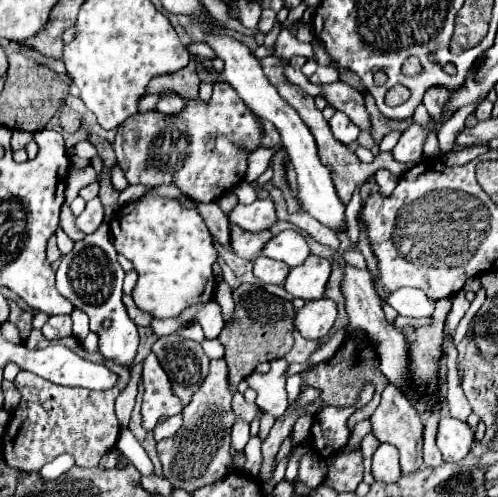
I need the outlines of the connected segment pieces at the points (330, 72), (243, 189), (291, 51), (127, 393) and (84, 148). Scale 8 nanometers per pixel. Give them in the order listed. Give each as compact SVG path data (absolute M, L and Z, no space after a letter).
M319 66L309 81L316 85L333 83L339 80L338 71L332 66Z
M242 181L240 185L238 185L238 189L234 189L234 193L238 195L238 199L240 199L240 203L242 205L250 205L250 203L254 203L258 197L256 197L256 191L250 187L250 183L246 183L246 181Z
M282 29L280 35L278 35L278 41L276 41L276 51L274 55L278 57L296 57L296 55L304 55L306 59L314 59L314 53L312 53L312 45L310 43L300 43L296 41L296 37L292 37L288 33L288 29Z
M143 362L136 364L131 369L129 384L115 401L115 413L122 429L128 428L131 413L135 406L136 395L138 393L138 383L142 375L142 363Z
M78 141L74 147L74 157L84 157L84 159L92 159L94 155L96 155L96 149L94 149L94 145L90 143L90 141Z

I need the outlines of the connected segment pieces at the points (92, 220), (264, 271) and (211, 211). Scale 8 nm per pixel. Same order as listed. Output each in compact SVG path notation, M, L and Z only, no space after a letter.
M92 199L86 203L86 209L76 217L76 227L82 233L92 233L96 231L100 225L104 223L104 207L100 203L100 199Z
M260 255L256 261L254 261L254 275L264 281L264 283L284 283L284 277L288 277L288 265L284 265L282 261L276 261L276 259L270 259L270 257L264 257Z
M210 203L210 205L198 205L198 211L210 231L210 235L216 239L216 243L220 243L222 247L230 247L230 223L226 213L222 213L222 209L218 207L218 203Z

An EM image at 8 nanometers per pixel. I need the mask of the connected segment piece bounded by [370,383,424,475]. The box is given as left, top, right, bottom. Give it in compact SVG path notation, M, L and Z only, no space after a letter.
M388 383L386 389L382 391L382 401L378 405L378 409L372 413L370 421L372 421L372 433L382 441L382 443L390 443L400 451L400 467L404 475L416 473L422 469L422 441L424 441L424 423L420 419L422 415L416 413L416 409L412 409L412 403L398 391L392 389L392 385Z

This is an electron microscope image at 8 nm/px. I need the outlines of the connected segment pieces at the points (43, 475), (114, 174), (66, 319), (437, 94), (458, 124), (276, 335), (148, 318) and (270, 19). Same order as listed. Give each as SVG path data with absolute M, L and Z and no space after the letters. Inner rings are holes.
M60 455L60 457L56 457L54 461L50 461L46 467L42 467L42 469L38 471L40 481L56 479L56 477L60 477L62 473L66 473L72 465L74 465L74 461L72 461L72 457L70 457L70 455Z
M118 163L110 169L110 181L112 181L114 189L118 189L118 191L122 191L122 189L128 187L128 181L126 181L126 177L124 177L124 171L120 169Z
M52 315L48 323L42 327L46 339L60 339L72 335L72 319L70 315Z
M440 85L434 87L434 89L428 89L428 93L424 93L424 105L426 105L430 117L440 119L442 109L448 103L448 97L450 97L450 91L448 89L440 89Z
M466 105L458 109L438 131L438 141L440 141L440 157L450 153L456 147L456 137L465 128L465 120L469 114L474 113L476 105Z
M242 283L238 289L234 289L234 319L224 323L224 329L220 331L218 341L224 345L226 349L226 363L228 363L228 383L230 389L236 391L238 383L244 381L246 377L250 377L256 369L258 363L262 361L272 361L270 355L274 355L274 359L284 357L292 345L294 345L294 315L296 309L292 305L292 301L280 299L268 291L264 291L258 285L250 285L250 283Z
M130 295L124 297L124 303L128 305L128 313L130 313L130 317L132 317L132 321L134 321L136 325L150 325L150 323L154 321L154 317L152 317L150 313L144 313L142 309L136 309L136 303L132 301Z
M264 9L264 11L262 11L262 17L260 17L260 23L258 23L258 29L260 29L262 33L268 33L268 31L272 29L274 21L276 21L276 11Z

